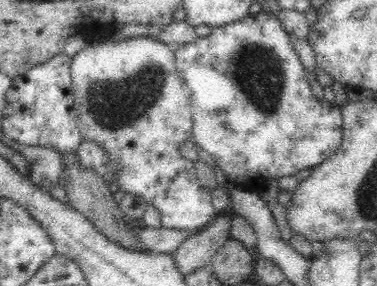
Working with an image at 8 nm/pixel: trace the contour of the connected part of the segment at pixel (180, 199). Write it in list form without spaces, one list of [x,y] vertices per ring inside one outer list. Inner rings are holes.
[[[136,36],[125,38],[122,41],[113,41],[110,37],[100,39],[100,41],[92,41],[78,51],[71,61],[71,82],[72,82],[72,95],[74,98],[75,108],[77,111],[77,123],[83,141],[94,141],[105,148],[107,154],[106,166],[111,165],[116,167],[119,171],[114,176],[113,180],[118,181],[119,191],[126,192],[126,194],[133,194],[138,197],[144,198],[147,205],[154,205],[161,216],[161,225],[167,228],[183,229],[195,233],[200,228],[203,228],[207,223],[210,223],[219,213],[214,210],[212,204],[212,197],[210,196],[210,189],[201,185],[198,179],[196,167],[194,162],[186,160],[180,152],[178,147],[182,143],[192,139],[192,110],[190,109],[189,93],[185,87],[184,81],[180,77],[178,70],[175,66],[174,46],[165,44],[151,38],[150,36]]]

